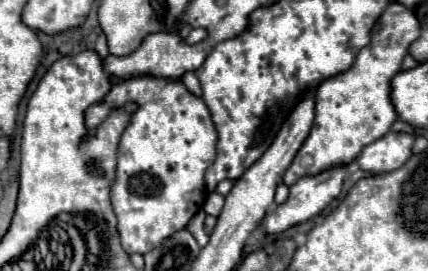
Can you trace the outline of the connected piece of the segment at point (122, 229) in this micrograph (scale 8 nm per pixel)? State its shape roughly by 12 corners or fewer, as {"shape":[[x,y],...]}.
{"shape":[[137,77],[87,109],[139,109],[117,151],[121,245],[149,253],[203,207],[217,133],[181,81]]}

